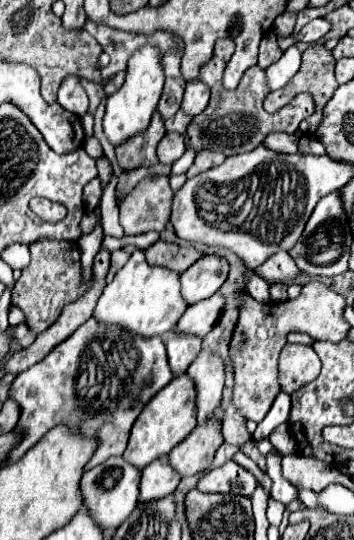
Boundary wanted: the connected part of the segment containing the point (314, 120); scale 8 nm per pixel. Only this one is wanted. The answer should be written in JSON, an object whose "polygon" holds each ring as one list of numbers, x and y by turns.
{"polygon":[[320,43,308,47,308,49,302,53,302,67,300,67,300,71,288,81,286,87,282,87,282,89,278,89,278,91,272,91,272,93,266,97,264,109,266,109,268,113,276,113,276,111,282,109,284,105,288,105,298,93,310,91,310,93,314,95,314,101,316,101,316,111,314,111,308,119,304,119,304,121,300,123,300,131,302,131,302,135,314,137,316,131,318,131,318,125,322,123,322,109,324,109,324,105,330,101,330,97,334,95,334,91,338,89,338,81,334,79,334,65,336,65,336,59,332,57,332,51,330,51,330,49,326,49,326,47,320,45]]}

